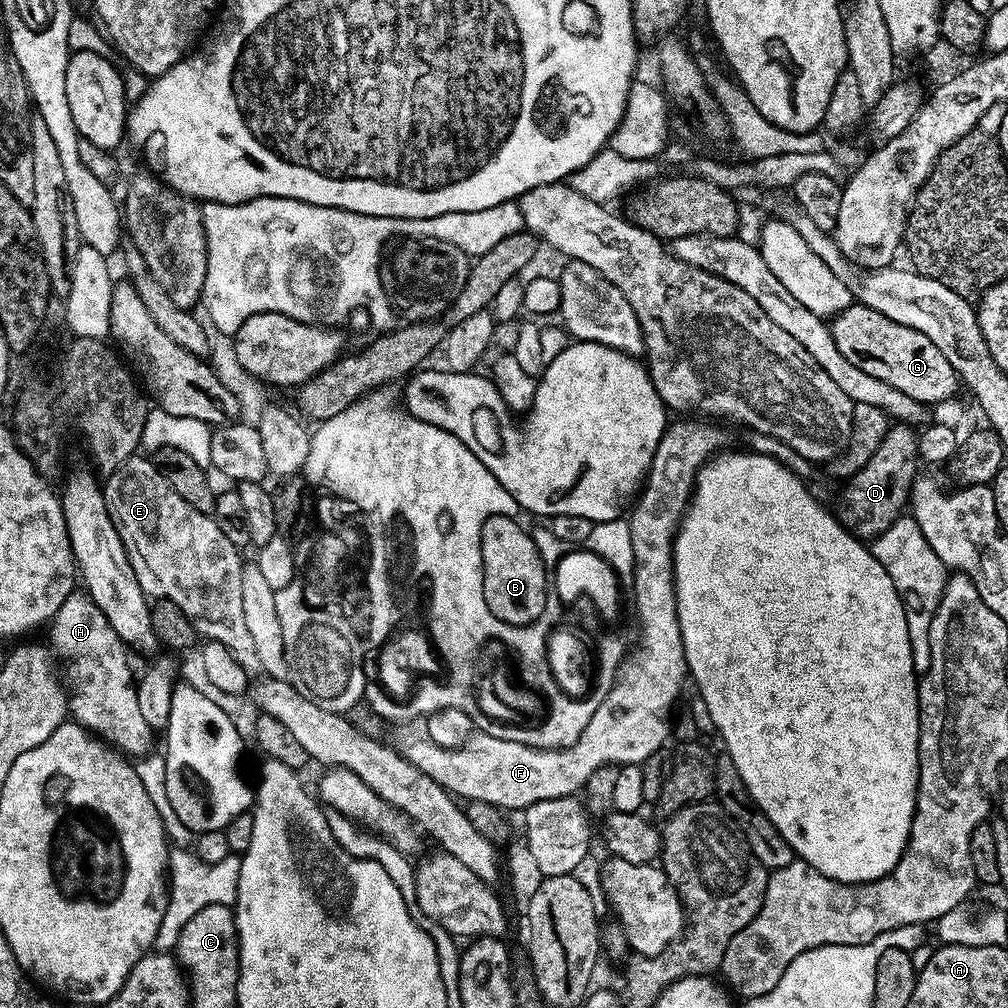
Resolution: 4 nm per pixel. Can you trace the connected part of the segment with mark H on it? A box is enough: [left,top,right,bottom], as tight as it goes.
[51,590,154,758]

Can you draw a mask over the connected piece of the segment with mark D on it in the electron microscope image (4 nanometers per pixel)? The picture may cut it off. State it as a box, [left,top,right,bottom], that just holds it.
[834,423,918,542]

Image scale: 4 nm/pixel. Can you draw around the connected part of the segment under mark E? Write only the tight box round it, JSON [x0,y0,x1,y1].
[102,454,260,674]

